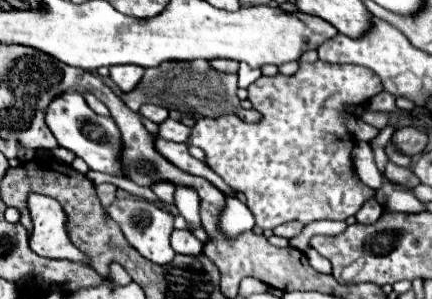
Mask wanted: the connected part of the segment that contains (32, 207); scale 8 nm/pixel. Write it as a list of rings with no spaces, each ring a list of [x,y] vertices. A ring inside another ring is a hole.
[[[29,195],[29,211],[33,219],[33,235],[29,237],[31,249],[49,259],[69,259],[89,263],[67,235],[67,215],[63,207],[45,195]]]

